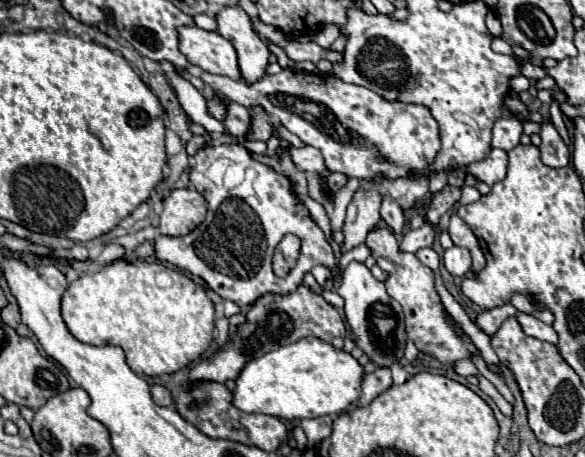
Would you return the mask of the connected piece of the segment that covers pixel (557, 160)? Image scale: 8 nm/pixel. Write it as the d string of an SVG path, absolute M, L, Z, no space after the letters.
M543 123L541 125L541 161L547 165L547 167L553 167L553 169L561 169L561 167L567 167L569 165L569 147L565 145L565 141L561 139L561 135L557 133L557 129L551 125L551 123Z

